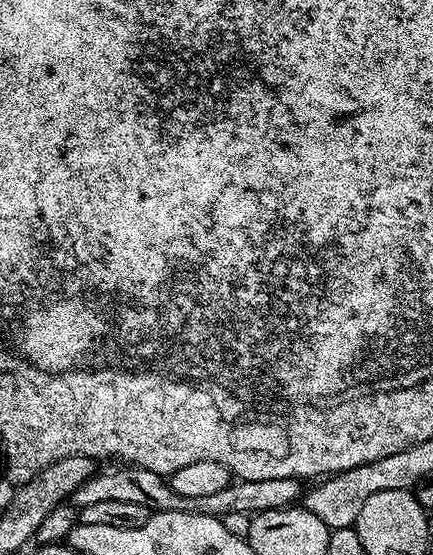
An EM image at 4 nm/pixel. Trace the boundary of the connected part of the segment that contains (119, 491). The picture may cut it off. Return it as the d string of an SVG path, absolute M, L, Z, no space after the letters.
M136 464L111 467L115 468L109 469L108 472L96 471L88 480L81 482L81 486L75 488L69 500L76 509L96 502L137 502L137 506L145 506L152 514L157 512L192 512L193 514L221 518L226 512L254 514L265 510L290 508L305 492L304 485L293 478L236 479L225 490L217 490L217 494L209 494L202 498L181 498L181 494L174 492L170 483L153 470L145 470Z

